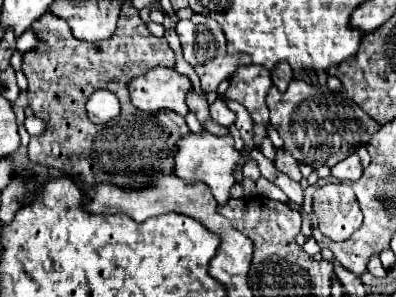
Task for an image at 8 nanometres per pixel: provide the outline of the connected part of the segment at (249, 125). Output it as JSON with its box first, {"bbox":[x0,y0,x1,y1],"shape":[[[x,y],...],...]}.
{"bbox":[221,99,254,156],"shape":[[[221,99],[225,102],[230,110],[236,112],[236,128],[240,130],[240,136],[246,144],[246,150],[244,150],[244,156],[248,156],[252,150],[254,150],[254,120],[250,116],[250,112],[238,104],[238,102],[228,99]]]}

